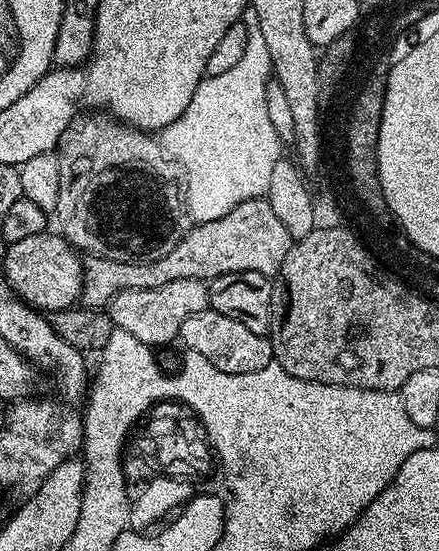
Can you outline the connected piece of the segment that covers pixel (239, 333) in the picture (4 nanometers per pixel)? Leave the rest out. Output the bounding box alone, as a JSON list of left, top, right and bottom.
[178,307,275,373]

